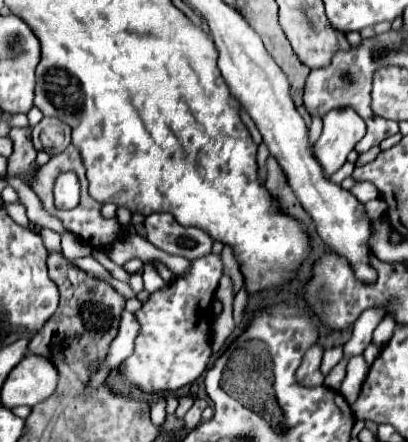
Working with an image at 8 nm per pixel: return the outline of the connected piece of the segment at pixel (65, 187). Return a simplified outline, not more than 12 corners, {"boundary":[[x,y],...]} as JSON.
{"boundary":[[74,171],[54,183],[54,205],[68,211],[80,203],[80,181]]}

